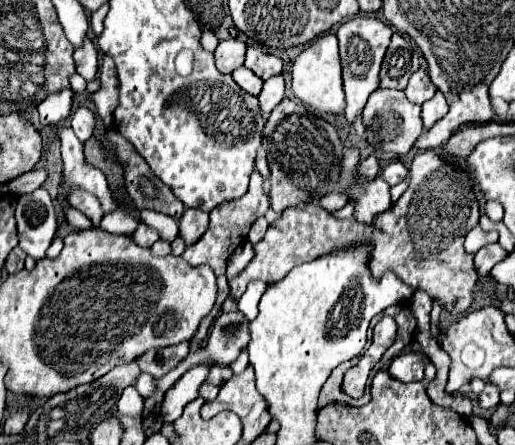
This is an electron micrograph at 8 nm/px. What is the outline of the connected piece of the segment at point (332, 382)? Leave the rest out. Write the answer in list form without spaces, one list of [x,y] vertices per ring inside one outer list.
[[[335,368],[331,372],[331,378],[325,382],[321,396],[319,396],[319,408],[325,406],[325,402],[347,402],[347,404],[359,404],[357,400],[351,400],[345,392],[343,392],[343,376],[349,368]]]

